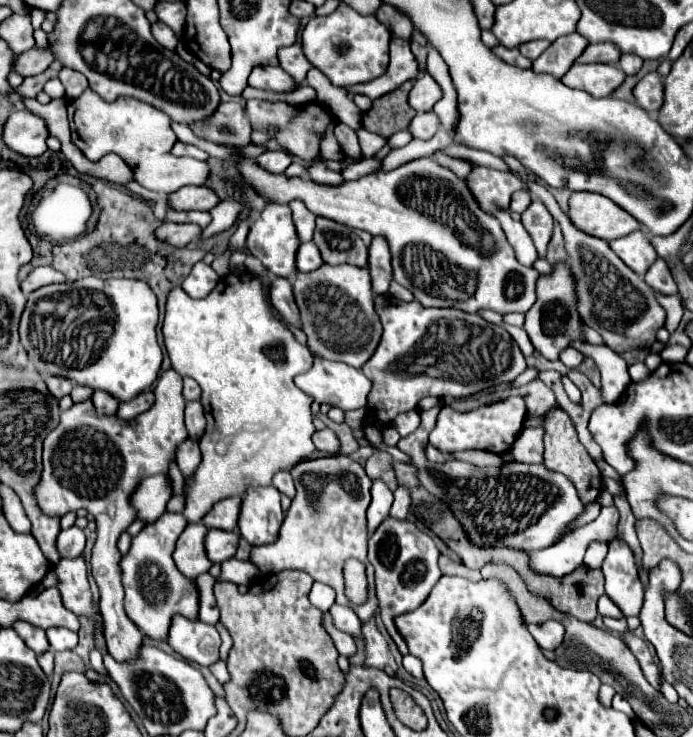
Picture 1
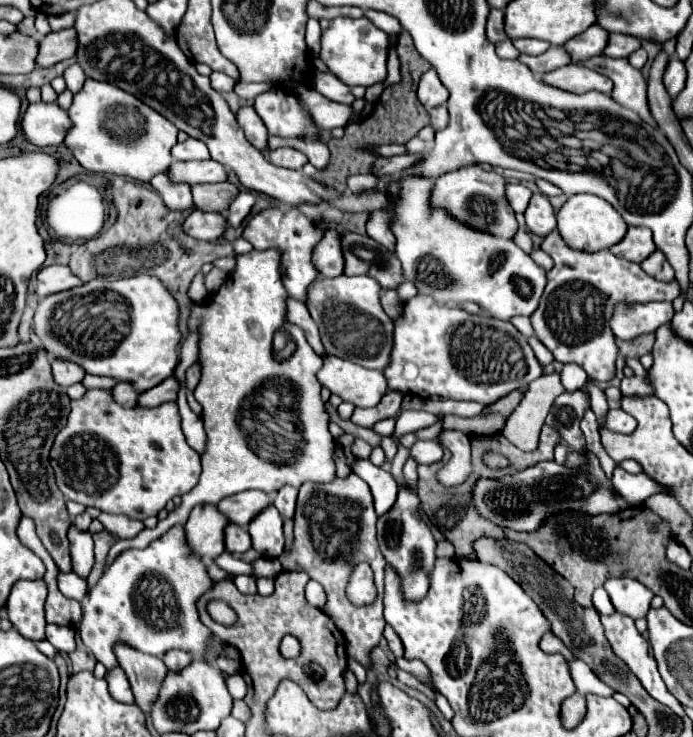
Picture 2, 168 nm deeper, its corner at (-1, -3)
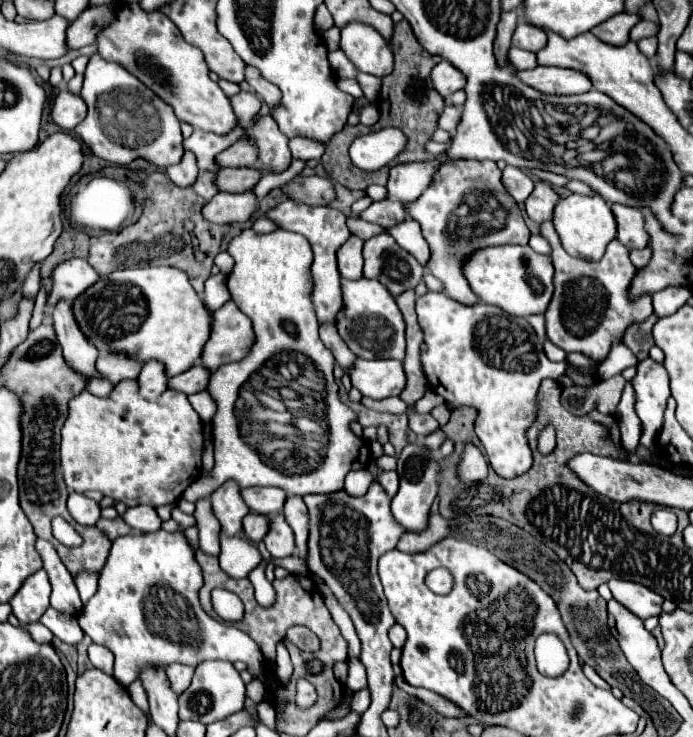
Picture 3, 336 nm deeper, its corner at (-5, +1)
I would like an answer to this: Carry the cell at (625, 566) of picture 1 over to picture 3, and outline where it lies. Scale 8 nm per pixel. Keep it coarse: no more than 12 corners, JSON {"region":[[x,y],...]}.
{"region":[[611,580],[613,598],[641,620],[659,616],[663,598],[627,580]]}

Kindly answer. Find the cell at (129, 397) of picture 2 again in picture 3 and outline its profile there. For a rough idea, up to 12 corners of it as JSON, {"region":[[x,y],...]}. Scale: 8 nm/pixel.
{"region":[[143,364],[137,382],[139,396],[155,400],[167,390],[163,366]]}

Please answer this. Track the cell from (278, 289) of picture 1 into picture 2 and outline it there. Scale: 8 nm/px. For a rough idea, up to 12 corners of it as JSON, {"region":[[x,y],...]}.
{"region":[[287,300],[287,320],[305,330],[307,342],[319,356],[327,356],[319,328],[307,306]]}

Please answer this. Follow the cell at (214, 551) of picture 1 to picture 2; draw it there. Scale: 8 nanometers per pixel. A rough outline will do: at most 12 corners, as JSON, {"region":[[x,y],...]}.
{"region":[[237,524],[225,528],[227,552],[247,552],[251,536]]}

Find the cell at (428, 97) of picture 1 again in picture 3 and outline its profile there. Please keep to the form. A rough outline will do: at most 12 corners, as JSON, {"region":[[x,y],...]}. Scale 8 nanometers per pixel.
{"region":[[447,60],[433,72],[433,88],[443,96],[465,86],[465,78]]}

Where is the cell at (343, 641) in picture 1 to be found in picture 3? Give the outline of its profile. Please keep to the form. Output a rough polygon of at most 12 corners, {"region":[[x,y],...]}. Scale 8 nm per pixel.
{"region":[[368,688],[353,693],[351,711],[363,714],[370,705]]}

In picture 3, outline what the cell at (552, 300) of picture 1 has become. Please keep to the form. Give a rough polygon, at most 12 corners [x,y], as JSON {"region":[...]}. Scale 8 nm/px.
{"region":[[553,222],[555,292],[547,338],[603,364],[627,326],[651,316],[631,300],[639,270],[619,240],[593,262],[567,254]]}

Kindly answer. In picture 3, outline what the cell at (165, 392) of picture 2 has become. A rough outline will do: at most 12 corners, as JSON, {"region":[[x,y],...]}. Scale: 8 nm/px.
{"region":[[193,364],[169,378],[167,386],[183,394],[205,390],[209,372]]}

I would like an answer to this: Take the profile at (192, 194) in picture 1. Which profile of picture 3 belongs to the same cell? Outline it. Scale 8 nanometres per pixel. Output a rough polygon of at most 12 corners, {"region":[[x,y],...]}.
{"region":[[223,168],[219,192],[247,192],[261,178],[253,168]]}

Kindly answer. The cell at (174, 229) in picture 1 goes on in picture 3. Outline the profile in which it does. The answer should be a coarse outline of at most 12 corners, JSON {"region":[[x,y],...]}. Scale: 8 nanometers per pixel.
{"region":[[219,192],[203,206],[213,224],[247,222],[257,200],[251,192]]}

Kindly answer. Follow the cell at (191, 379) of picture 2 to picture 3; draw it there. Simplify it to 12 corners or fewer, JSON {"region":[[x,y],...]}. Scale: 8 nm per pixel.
{"region":[[227,302],[213,312],[201,364],[215,372],[253,346],[251,320]]}

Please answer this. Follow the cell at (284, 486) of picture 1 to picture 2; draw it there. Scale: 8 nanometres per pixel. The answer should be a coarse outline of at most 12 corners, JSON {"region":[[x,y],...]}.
{"region":[[281,488],[275,496],[275,508],[283,518],[293,518],[297,490]]}

